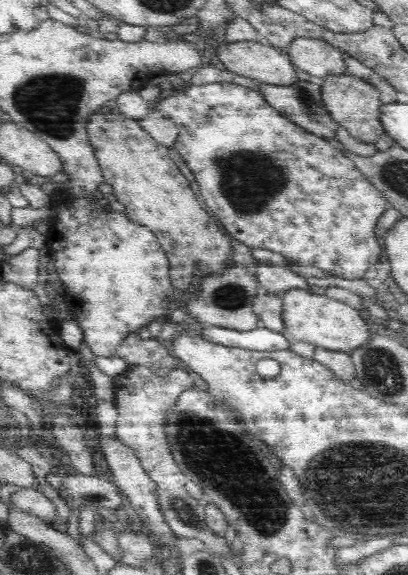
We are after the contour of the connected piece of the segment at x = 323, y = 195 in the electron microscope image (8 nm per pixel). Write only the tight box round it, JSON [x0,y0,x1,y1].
[153,84,389,279]

